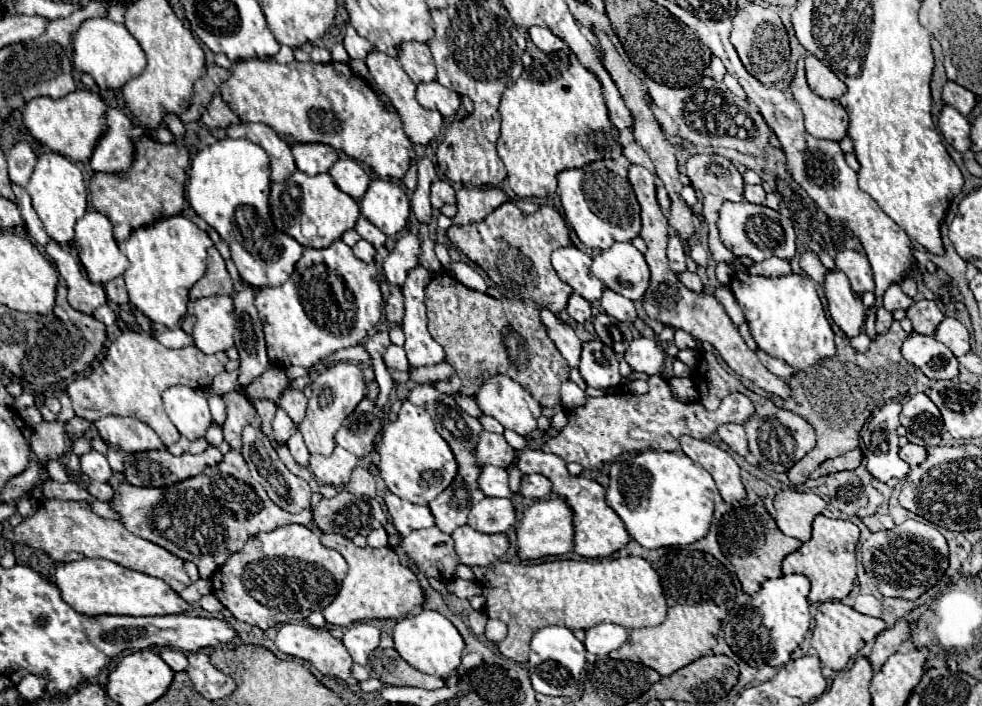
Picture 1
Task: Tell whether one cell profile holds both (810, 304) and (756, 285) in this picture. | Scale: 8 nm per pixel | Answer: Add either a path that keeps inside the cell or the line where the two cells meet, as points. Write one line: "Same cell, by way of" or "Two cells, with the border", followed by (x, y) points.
Same cell, by way of (783, 295)

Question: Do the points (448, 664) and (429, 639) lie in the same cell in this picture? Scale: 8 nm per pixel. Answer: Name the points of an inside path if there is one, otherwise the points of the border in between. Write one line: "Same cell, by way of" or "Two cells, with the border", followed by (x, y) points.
Same cell, by way of (444, 653)

